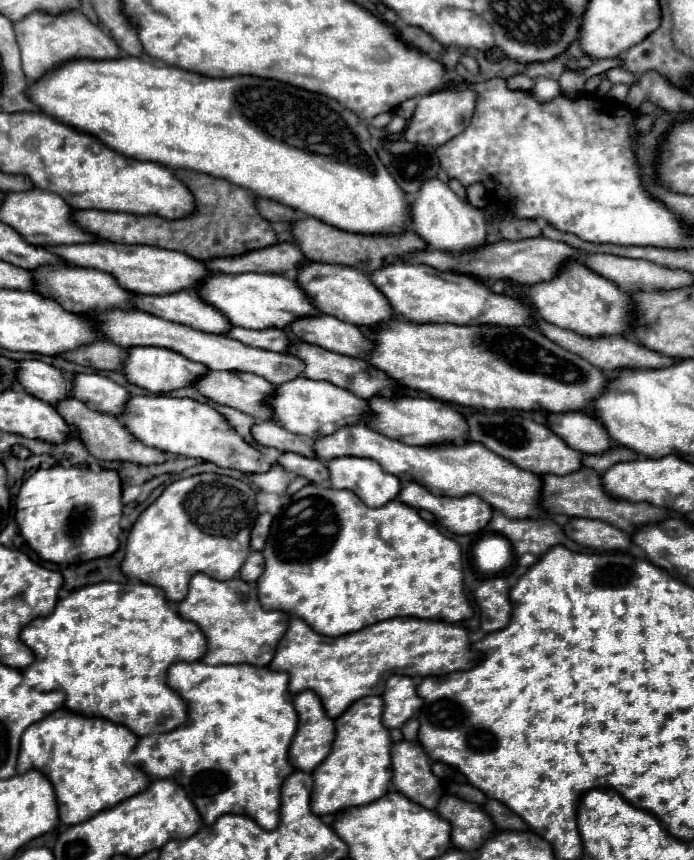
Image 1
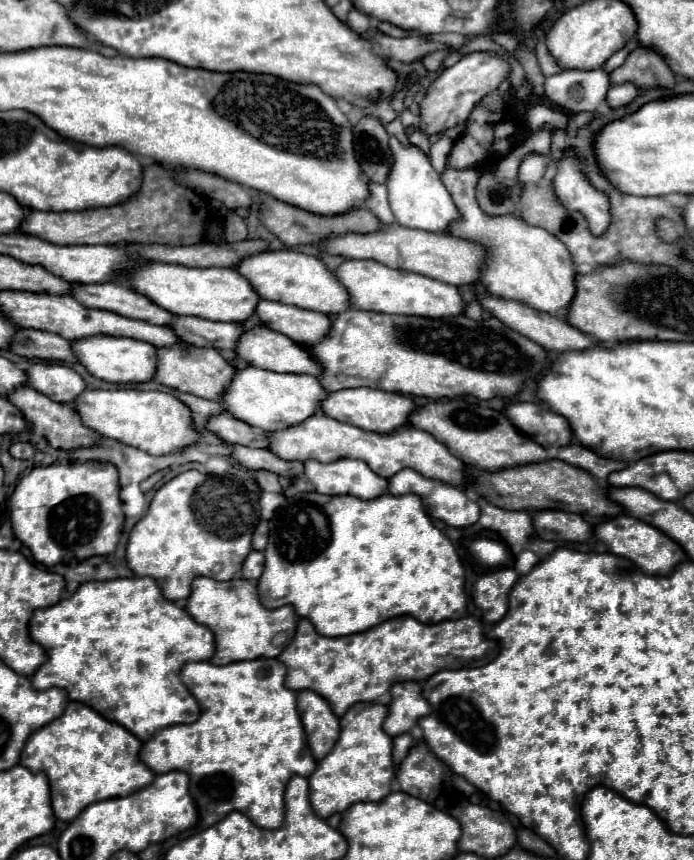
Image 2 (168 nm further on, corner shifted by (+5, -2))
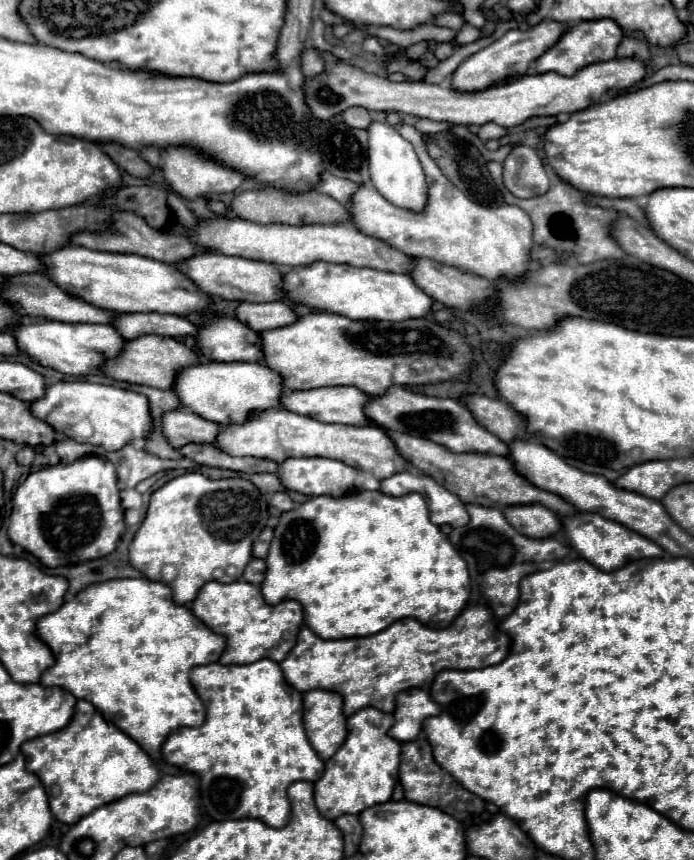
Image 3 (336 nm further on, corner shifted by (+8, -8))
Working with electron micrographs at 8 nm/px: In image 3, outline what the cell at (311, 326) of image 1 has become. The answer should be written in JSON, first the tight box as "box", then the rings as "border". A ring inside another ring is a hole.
{"box":[237,302,299,332],"border":[[[241,302],[237,308],[237,318],[255,332],[283,328],[285,324],[293,324],[299,320],[297,312],[287,302],[267,302],[267,304]]]}

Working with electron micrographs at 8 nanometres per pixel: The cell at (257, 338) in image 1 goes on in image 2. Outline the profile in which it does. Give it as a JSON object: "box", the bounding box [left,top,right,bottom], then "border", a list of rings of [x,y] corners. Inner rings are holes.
{"box":[168,316,242,350],"border":[[[176,316],[168,328],[174,330],[174,334],[194,346],[206,346],[206,348],[224,348],[234,350],[238,336],[242,334],[242,328],[238,324],[230,322],[212,322],[206,318],[196,316]]]}

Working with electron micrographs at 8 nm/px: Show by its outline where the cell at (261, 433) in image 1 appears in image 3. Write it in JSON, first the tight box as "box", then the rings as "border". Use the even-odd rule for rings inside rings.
{"box":[163,408,221,448],"border":[[[181,408],[175,412],[167,412],[163,416],[163,432],[171,442],[171,446],[181,448],[193,442],[215,444],[221,432],[221,426],[217,422],[197,416],[189,408]]]}

